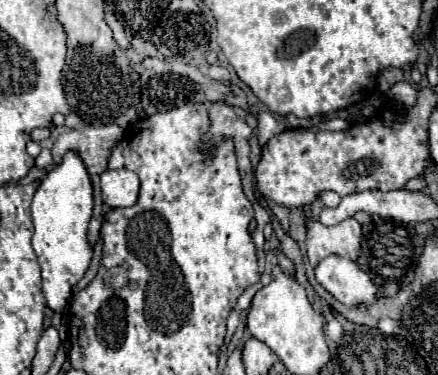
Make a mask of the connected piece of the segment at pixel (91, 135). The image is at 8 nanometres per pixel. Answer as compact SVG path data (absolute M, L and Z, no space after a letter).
M108 124L108 126L86 126L82 130L68 130L64 134L60 134L56 140L54 140L54 146L52 146L52 156L54 156L54 162L60 164L64 154L68 150L76 150L76 154L80 154L90 178L92 178L92 186L94 186L94 216L90 220L90 226L88 226L88 240L92 246L96 246L98 238L100 238L100 228L102 228L102 198L100 198L100 174L106 170L106 164L108 164L108 156L112 152L112 148L120 142L122 138L122 128L116 126L116 124Z

